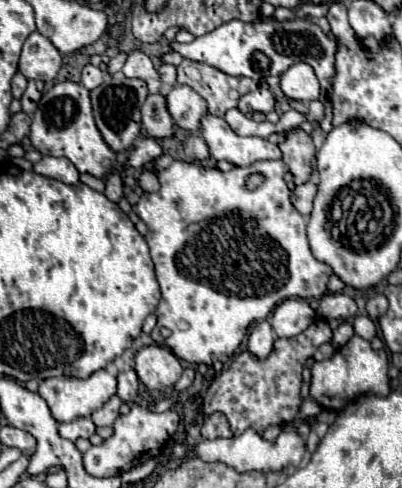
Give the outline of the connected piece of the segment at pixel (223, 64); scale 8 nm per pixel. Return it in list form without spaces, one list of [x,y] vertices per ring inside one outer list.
[[[292,18],[292,20],[262,20],[262,22],[242,22],[230,20],[216,30],[194,38],[190,44],[180,44],[176,40],[170,42],[170,48],[184,58],[210,64],[230,76],[248,76],[252,80],[260,80],[262,76],[280,76],[288,66],[296,62],[306,62],[314,68],[320,86],[322,86],[322,102],[326,106],[326,114],[320,120],[320,132],[326,136],[332,130],[332,104],[328,100],[334,78],[334,52],[336,42],[328,38],[322,28],[308,18]]]

